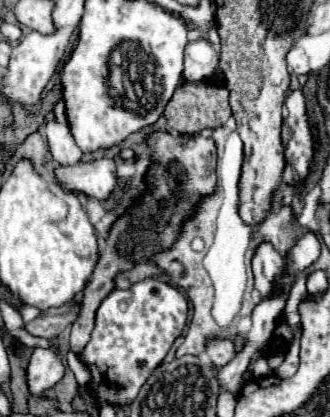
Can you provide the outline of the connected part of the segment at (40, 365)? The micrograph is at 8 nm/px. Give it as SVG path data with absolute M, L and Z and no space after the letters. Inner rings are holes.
M49 345L47 349L35 347L29 369L27 369L27 379L29 379L29 389L33 395L45 393L45 389L53 387L61 377L65 375L65 365L59 355L59 345Z

